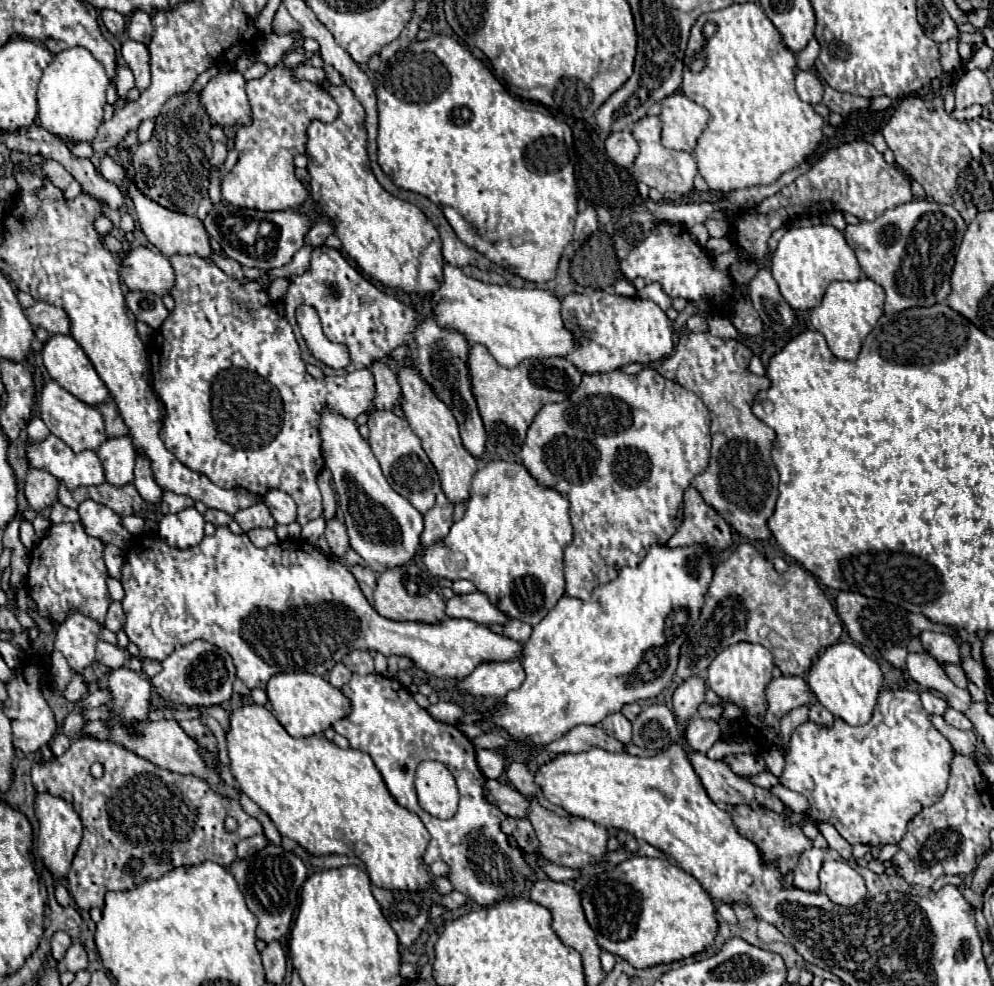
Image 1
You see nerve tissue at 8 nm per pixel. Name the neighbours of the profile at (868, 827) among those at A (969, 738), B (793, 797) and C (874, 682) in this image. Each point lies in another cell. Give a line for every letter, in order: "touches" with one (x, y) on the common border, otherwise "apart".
A: touches (940, 732)
B: touches (797, 792)
C: touches (851, 724)

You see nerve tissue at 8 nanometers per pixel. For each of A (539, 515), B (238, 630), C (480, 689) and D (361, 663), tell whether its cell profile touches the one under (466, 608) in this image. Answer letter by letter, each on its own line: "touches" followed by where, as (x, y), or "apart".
A: touches (492, 603)
B: touches (469, 620)
C: apart
D: apart

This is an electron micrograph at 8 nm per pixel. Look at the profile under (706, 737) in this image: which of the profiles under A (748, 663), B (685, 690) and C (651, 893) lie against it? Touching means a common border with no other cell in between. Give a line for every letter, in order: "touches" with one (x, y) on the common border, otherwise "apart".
A: apart
B: touches (689, 720)
C: apart

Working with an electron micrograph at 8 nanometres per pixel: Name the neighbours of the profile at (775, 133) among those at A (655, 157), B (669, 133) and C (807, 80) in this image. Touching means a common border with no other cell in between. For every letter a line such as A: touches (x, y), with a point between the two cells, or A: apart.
A: touches (696, 162)
B: touches (704, 108)
C: touches (798, 94)

